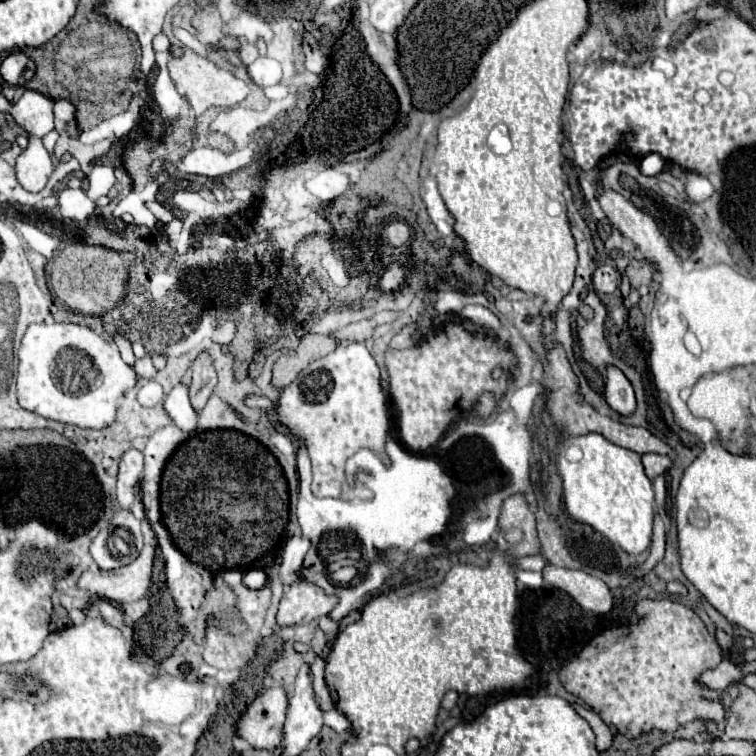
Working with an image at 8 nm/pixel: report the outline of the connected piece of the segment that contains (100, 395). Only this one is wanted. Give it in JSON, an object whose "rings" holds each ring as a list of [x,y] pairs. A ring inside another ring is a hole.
{"rings":[[[76,323],[30,325],[18,361],[18,403],[42,417],[86,429],[108,427],[116,417],[116,399],[136,385],[136,373],[122,361],[118,347]]]}

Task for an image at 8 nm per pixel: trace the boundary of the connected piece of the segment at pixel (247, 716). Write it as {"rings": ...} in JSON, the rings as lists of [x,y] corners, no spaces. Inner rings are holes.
{"rings":[[[272,685],[264,689],[240,719],[238,737],[244,737],[256,749],[274,751],[282,743],[286,705],[288,695],[282,687]]]}

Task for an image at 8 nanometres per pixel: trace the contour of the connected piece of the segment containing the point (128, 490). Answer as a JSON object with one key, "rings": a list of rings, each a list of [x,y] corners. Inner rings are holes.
{"rings":[[[130,449],[124,453],[120,461],[118,473],[118,503],[128,511],[142,511],[142,491],[140,491],[140,475],[144,469],[144,457],[138,449]]]}

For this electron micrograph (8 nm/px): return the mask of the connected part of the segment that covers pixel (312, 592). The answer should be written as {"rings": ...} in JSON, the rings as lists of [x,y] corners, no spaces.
{"rings":[[[298,579],[284,591],[276,619],[282,627],[310,623],[312,619],[318,619],[320,613],[330,613],[336,603],[336,597],[330,597],[320,587]]]}

